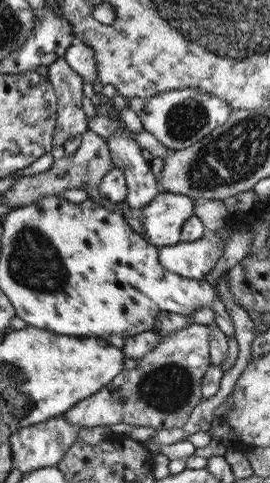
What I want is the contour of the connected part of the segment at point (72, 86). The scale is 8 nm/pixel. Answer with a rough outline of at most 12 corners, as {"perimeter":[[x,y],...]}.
{"perimeter":[[64,56],[46,68],[57,106],[51,147],[88,130],[85,82]]}

